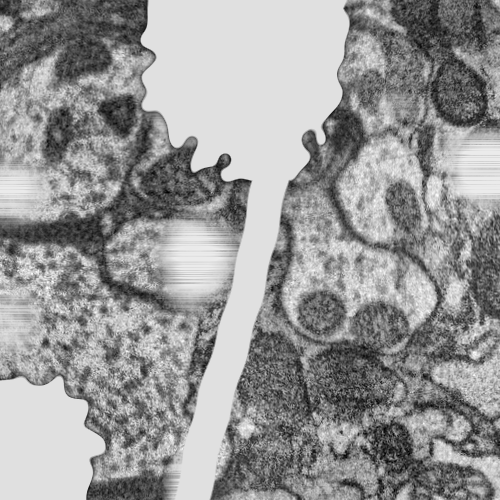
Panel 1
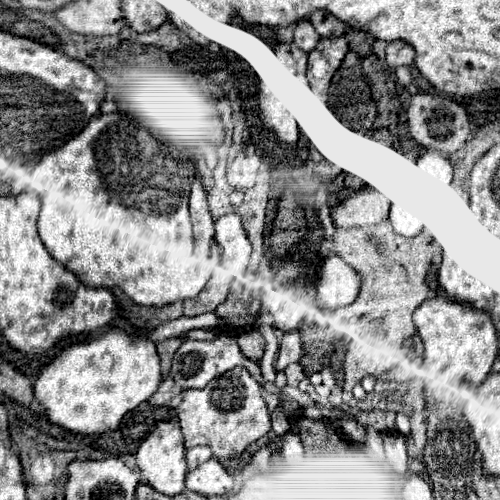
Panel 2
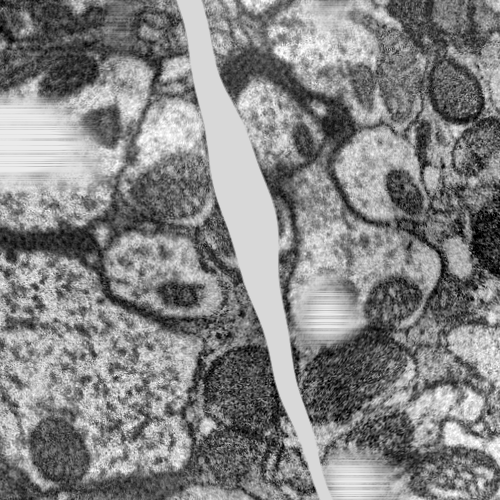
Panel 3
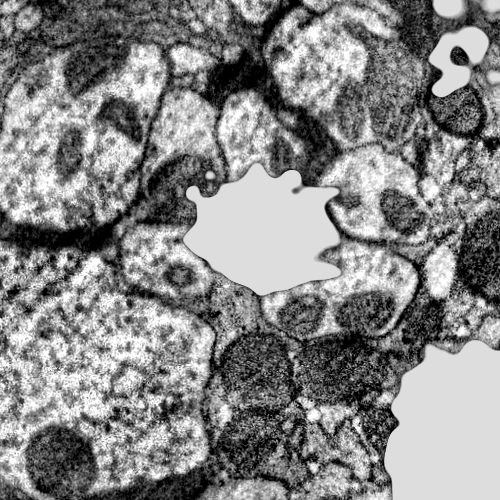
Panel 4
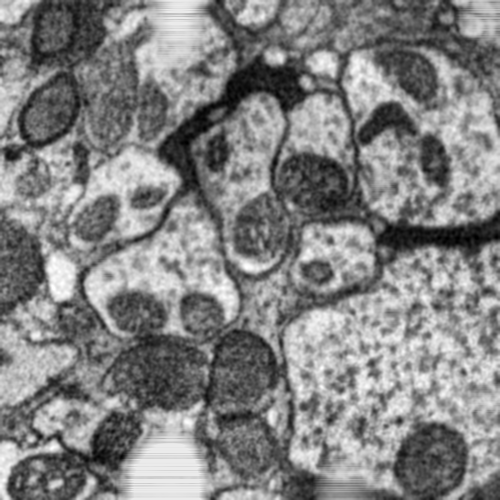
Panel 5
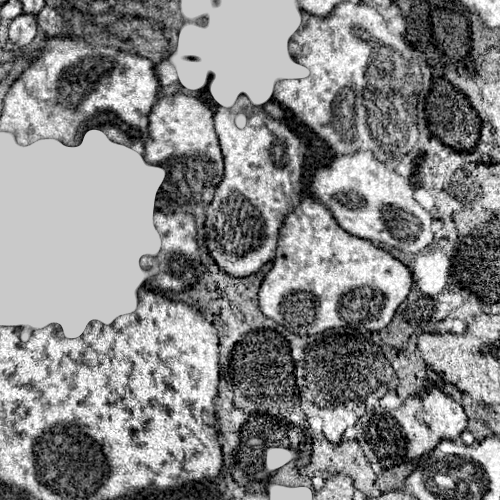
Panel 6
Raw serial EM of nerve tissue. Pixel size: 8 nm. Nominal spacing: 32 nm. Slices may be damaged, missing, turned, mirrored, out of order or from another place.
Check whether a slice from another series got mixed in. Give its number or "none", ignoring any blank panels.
2

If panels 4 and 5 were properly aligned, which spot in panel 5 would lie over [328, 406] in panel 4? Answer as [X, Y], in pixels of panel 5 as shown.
[174, 413]

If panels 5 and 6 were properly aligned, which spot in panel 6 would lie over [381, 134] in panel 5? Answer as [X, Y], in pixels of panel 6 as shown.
[118, 132]

